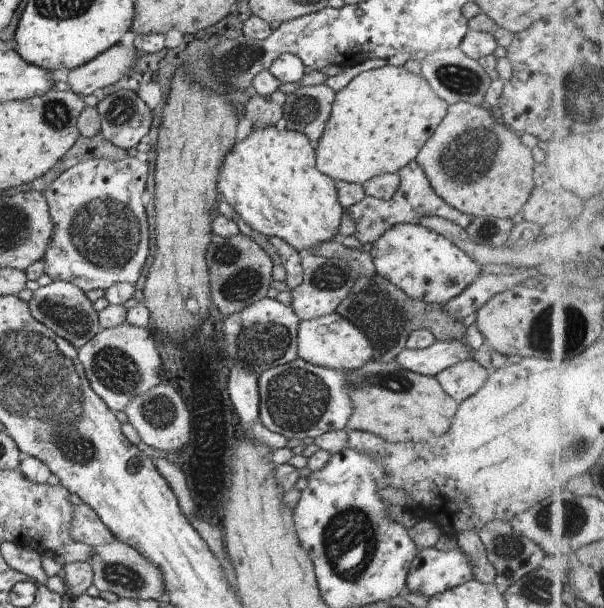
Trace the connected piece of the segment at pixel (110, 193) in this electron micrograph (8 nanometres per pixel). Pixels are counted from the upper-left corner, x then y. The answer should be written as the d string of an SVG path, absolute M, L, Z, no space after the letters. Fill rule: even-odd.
M124 156L121 159L89 159L72 166L62 172L43 192L49 205L49 212L53 224L52 237L45 250L43 259L44 274L48 274L53 281L69 281L71 284L77 285L83 292L93 289L107 289L115 283L133 283L135 284L141 278L141 270L147 262L147 254L149 254L149 223L147 213L145 212L145 203L147 198L147 178L149 178L149 163L143 156L129 157Z

